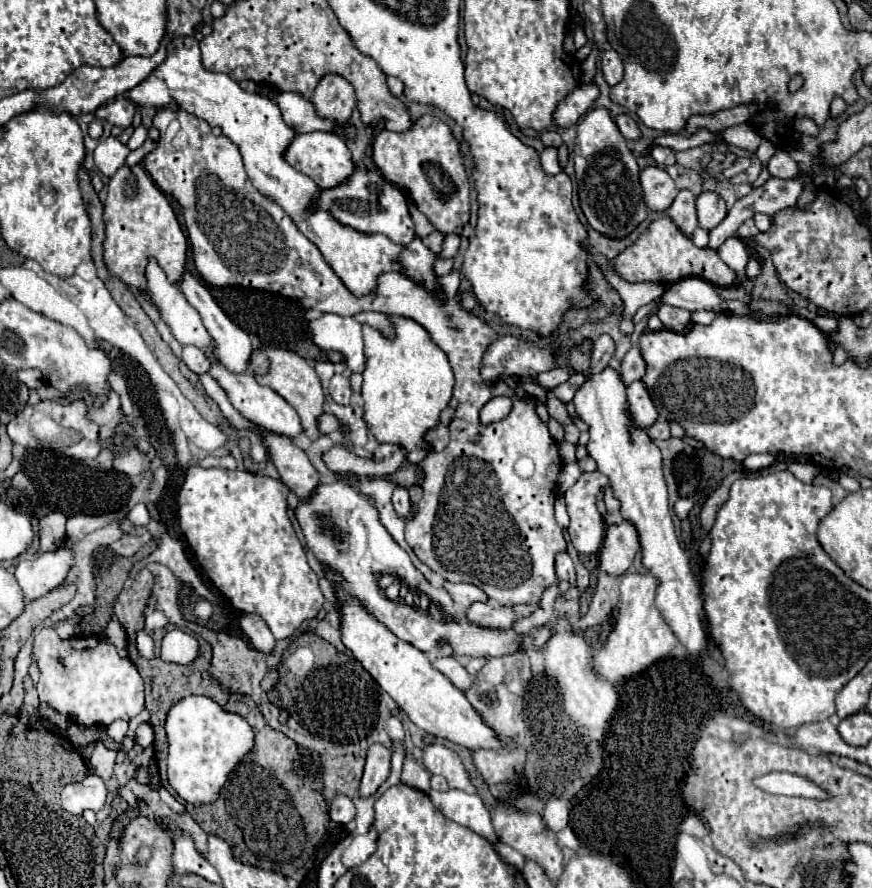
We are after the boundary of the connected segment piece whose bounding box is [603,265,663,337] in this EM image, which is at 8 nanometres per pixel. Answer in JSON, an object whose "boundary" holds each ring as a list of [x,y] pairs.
{"boundary":[[[603,265],[603,271],[605,271],[605,277],[607,281],[619,291],[623,303],[625,303],[625,317],[623,321],[619,323],[619,331],[627,337],[631,337],[633,333],[633,323],[631,323],[631,317],[633,313],[641,307],[641,305],[647,305],[651,303],[653,299],[657,299],[661,293],[663,293],[663,285],[661,283],[629,283],[625,279],[621,279],[613,269],[611,265]]]}

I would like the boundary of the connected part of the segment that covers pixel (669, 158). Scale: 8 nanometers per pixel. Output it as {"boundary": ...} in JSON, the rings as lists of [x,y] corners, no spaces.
{"boundary":[[[653,147],[651,149],[651,157],[655,159],[655,163],[659,167],[669,167],[675,165],[675,153],[669,147]]]}

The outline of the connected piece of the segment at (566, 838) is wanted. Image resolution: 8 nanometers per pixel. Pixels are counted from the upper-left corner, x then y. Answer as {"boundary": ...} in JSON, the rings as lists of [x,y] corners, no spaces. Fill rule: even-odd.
{"boundary":[[[568,826],[565,829],[556,832],[559,846],[564,848],[575,848],[581,846],[581,843],[573,830]]]}

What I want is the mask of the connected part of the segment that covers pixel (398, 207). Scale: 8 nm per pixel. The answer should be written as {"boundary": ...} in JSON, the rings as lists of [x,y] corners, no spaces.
{"boundary":[[[355,167],[355,173],[349,177],[347,183],[321,193],[321,207],[331,211],[341,223],[351,225],[365,233],[387,235],[393,243],[407,245],[415,239],[413,219],[409,215],[405,195],[401,193],[401,189],[385,181],[377,171]]]}

